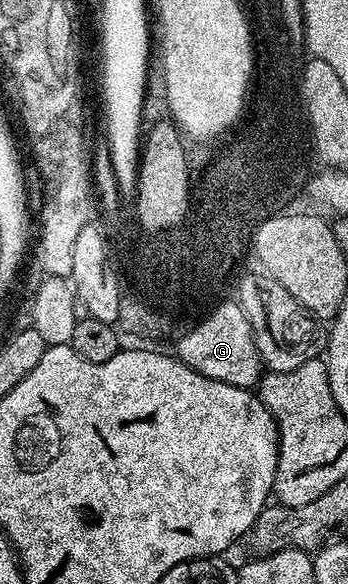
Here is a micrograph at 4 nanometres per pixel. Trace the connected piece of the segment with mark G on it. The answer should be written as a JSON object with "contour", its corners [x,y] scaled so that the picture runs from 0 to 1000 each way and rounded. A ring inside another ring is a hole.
{"contour":[[[652,515],[624,517],[618,524],[572,548],[578,553],[569,555],[566,560],[546,562],[543,567],[509,584],[500,606],[517,620],[532,622],[546,632],[557,632],[615,652],[638,652],[649,659],[724,666],[744,658],[753,640],[747,606],[741,604],[736,586],[724,575],[724,558],[701,531],[690,527],[687,517],[649,517]]]}

